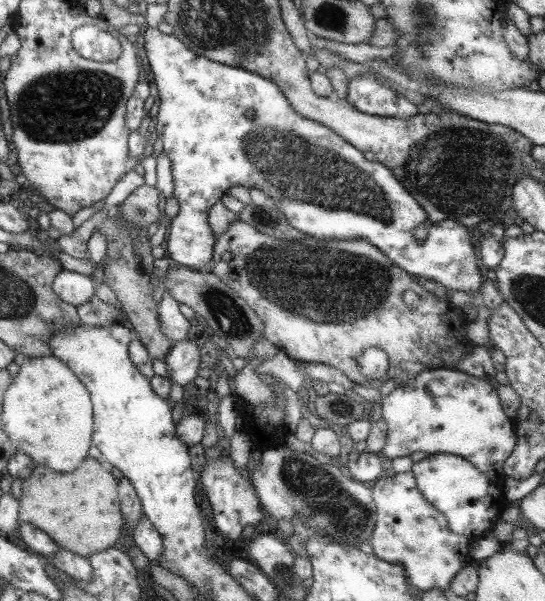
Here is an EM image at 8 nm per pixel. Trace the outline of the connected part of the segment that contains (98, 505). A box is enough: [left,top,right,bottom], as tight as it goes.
[18,458,124,558]

